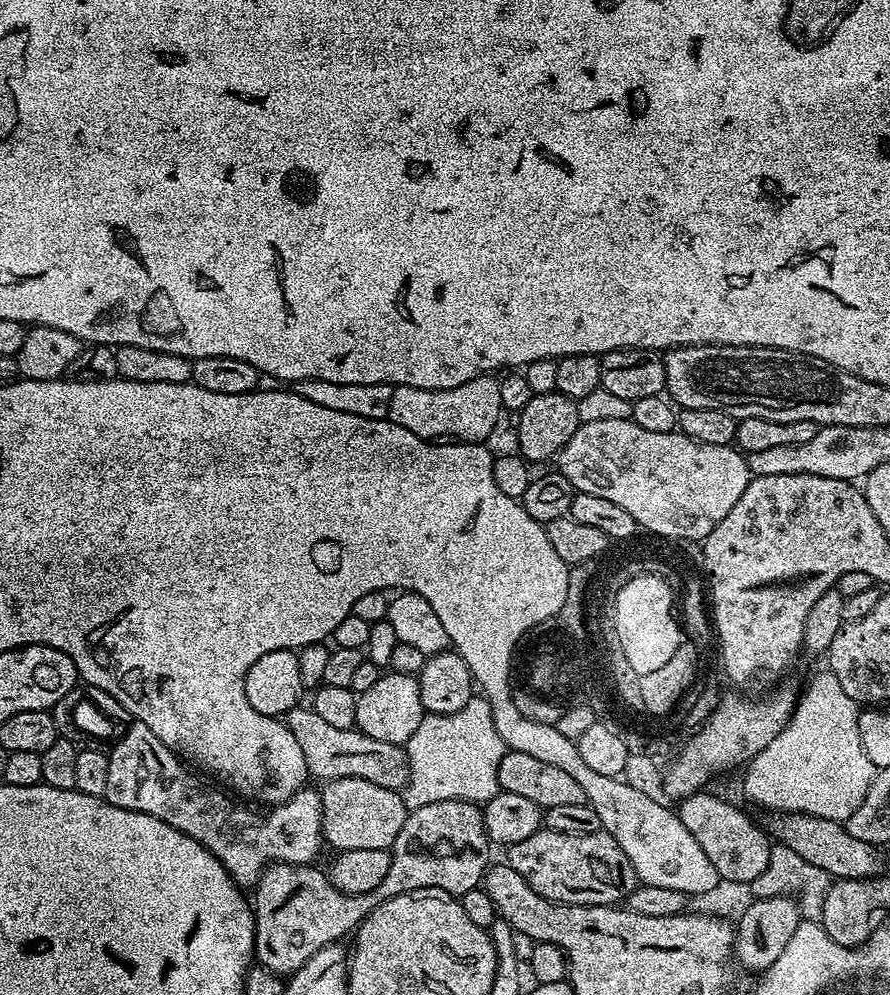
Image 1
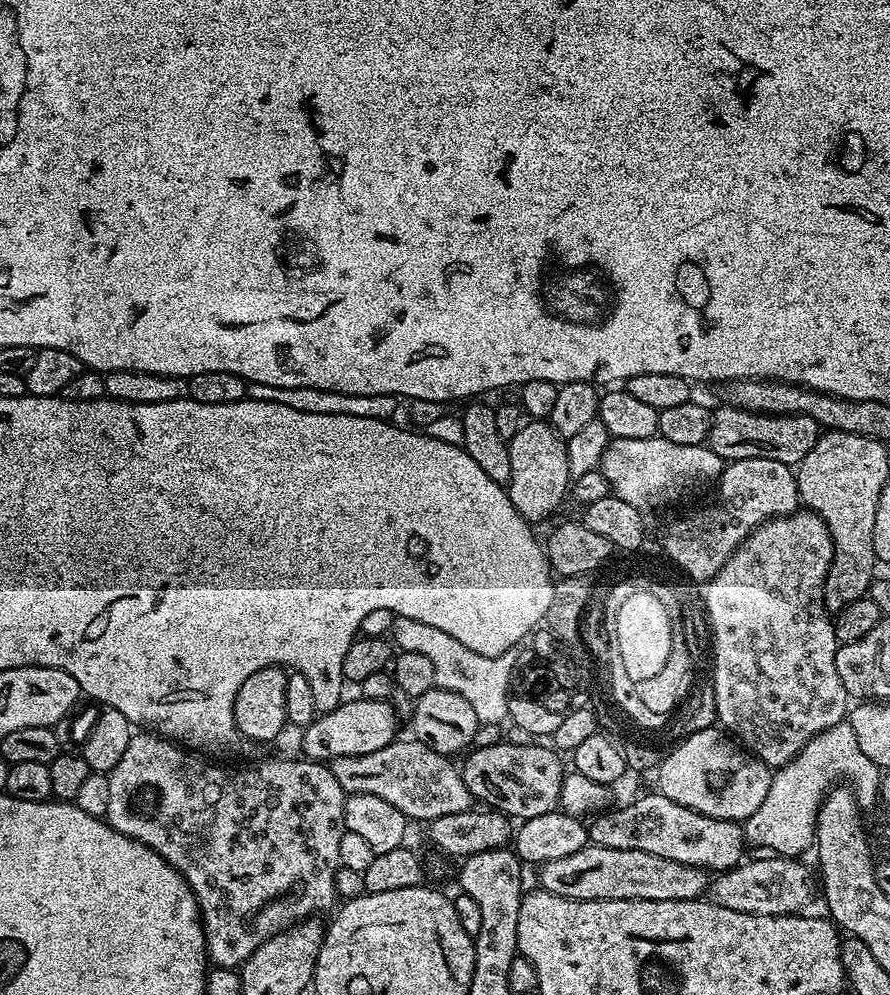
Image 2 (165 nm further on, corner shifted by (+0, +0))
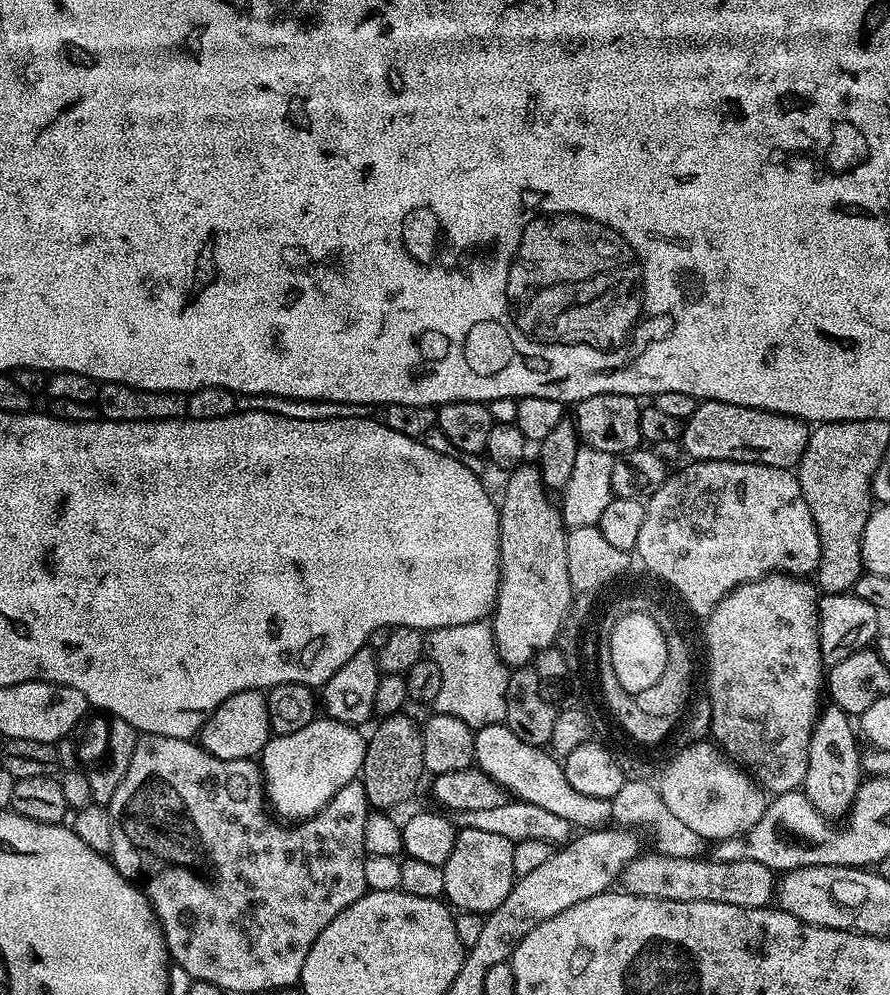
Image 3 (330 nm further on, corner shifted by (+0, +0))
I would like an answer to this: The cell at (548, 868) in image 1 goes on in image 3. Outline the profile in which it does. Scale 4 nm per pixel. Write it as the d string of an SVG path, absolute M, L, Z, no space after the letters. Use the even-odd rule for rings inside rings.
M655 850L637 854L618 877L621 889L635 896L674 902L726 902L743 908L766 908L774 900L774 873L762 862L722 862L711 858L672 858Z

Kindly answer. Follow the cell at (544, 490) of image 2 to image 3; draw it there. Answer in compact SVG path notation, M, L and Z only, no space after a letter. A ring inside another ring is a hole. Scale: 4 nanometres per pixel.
M535 463L511 469L504 481L500 513L500 590L490 616L496 649L505 664L528 666L544 648L556 643L574 595L566 571L566 538L561 509L551 500L544 475Z

